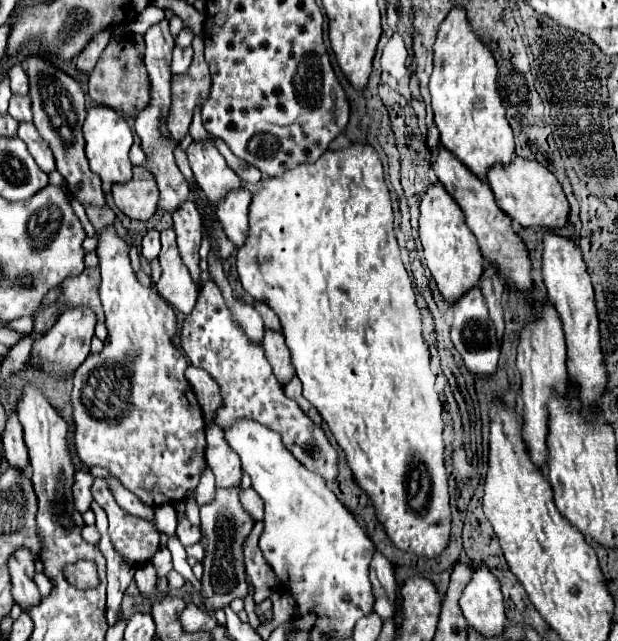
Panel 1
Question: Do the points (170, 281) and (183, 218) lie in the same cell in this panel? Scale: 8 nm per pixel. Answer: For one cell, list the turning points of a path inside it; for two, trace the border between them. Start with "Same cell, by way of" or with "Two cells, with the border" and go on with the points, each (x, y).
Two cells, with the border (173, 228), (181, 260), (184, 262), (185, 268), (188, 268), (193, 284), (197, 285), (197, 292), (199, 292)

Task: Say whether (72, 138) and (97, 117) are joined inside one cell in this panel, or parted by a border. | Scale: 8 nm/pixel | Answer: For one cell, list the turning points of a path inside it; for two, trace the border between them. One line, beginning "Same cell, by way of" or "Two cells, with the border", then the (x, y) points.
Two cells, with the border (87, 107), (87, 115), (83, 124), (86, 157), (88, 158), (92, 171), (100, 176), (100, 179), (103, 181), (103, 183)

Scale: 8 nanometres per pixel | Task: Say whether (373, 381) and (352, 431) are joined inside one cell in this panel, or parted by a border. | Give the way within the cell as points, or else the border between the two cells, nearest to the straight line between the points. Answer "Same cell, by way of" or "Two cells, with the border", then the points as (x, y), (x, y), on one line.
Same cell, by way of (377, 391), (351, 419), (346, 422)

